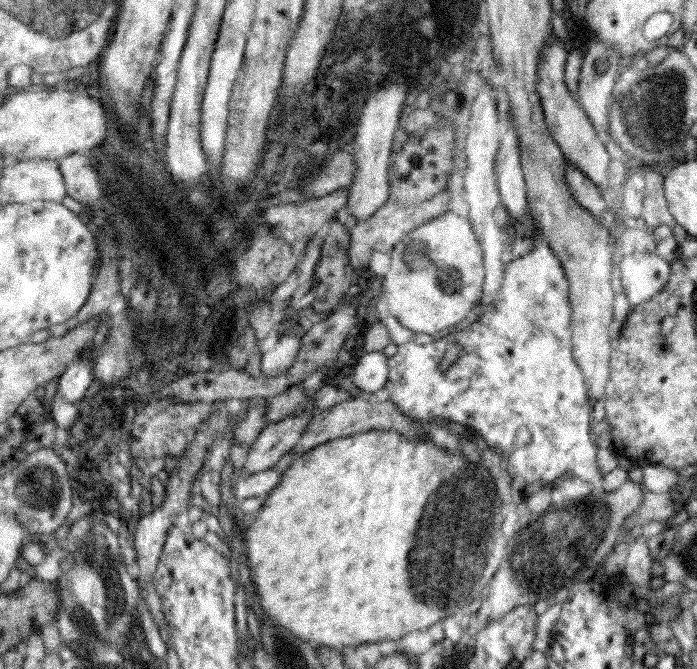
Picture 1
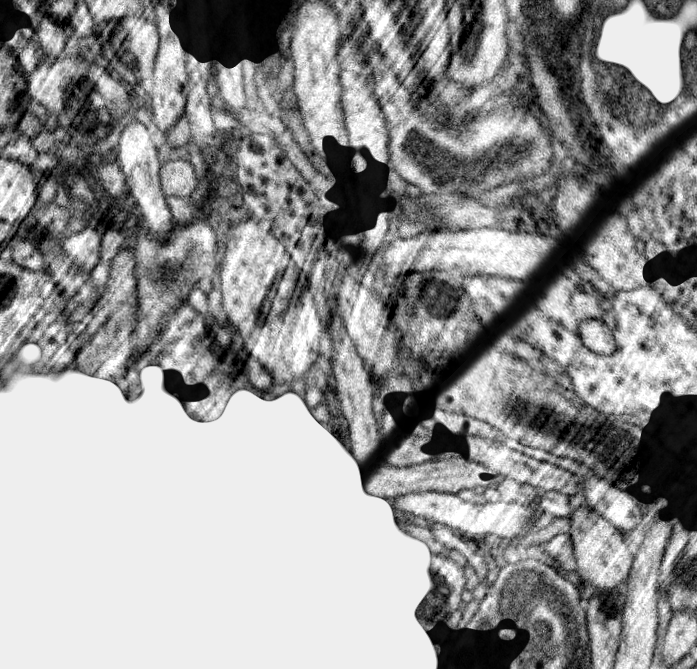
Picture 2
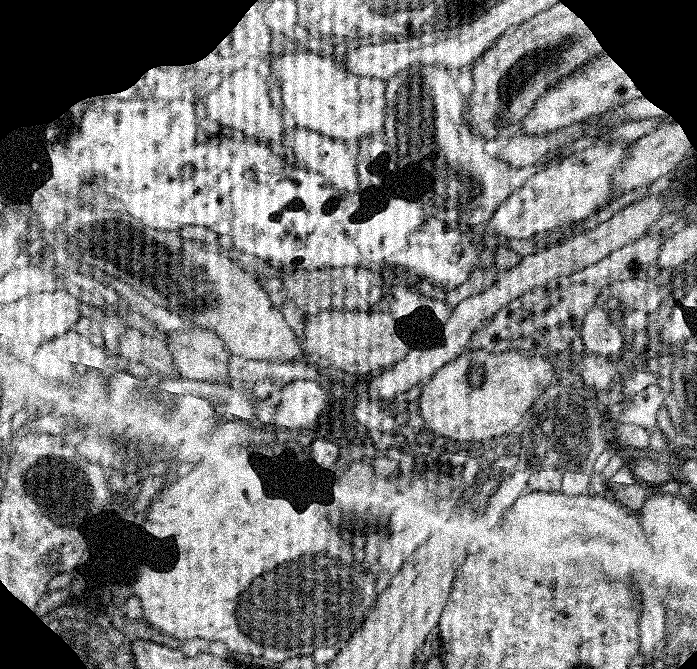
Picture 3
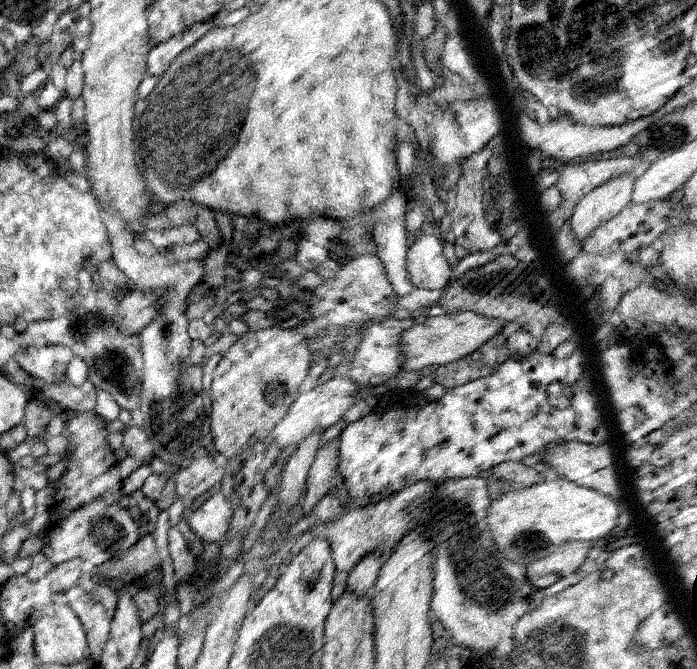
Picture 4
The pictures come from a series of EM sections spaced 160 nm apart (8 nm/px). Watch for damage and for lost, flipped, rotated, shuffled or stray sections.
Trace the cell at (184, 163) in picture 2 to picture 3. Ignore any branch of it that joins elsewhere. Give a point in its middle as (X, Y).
(597, 373)

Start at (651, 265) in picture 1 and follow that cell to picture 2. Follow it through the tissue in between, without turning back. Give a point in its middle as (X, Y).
(84, 249)

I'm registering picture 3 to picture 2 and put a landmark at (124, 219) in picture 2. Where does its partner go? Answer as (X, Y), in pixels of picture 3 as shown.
(615, 455)

